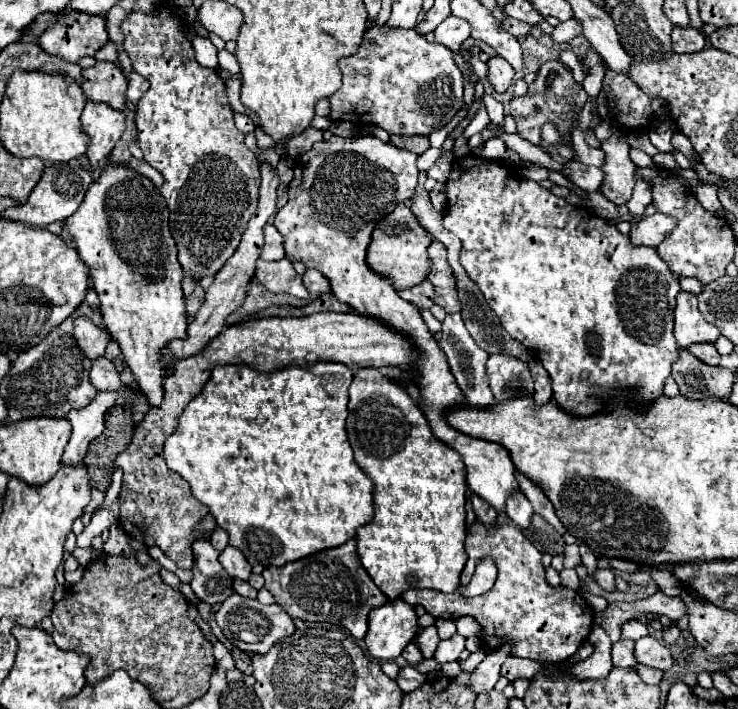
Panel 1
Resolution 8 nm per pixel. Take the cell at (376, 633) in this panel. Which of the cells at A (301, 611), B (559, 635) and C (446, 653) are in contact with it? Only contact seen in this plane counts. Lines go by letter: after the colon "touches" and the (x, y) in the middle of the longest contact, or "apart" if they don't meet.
A: touches (369, 615)
B: touches (407, 601)
C: apart

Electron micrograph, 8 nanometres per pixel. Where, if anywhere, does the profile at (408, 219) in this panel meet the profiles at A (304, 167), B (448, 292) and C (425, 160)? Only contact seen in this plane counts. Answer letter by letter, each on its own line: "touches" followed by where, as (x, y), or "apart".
A: touches (369, 245)
B: touches (430, 259)
C: apart

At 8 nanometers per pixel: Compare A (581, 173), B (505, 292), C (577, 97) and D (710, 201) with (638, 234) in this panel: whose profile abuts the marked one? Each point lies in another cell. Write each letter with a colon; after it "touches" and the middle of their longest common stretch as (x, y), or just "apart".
A: apart
B: touches (640, 245)
C: apart
D: apart

